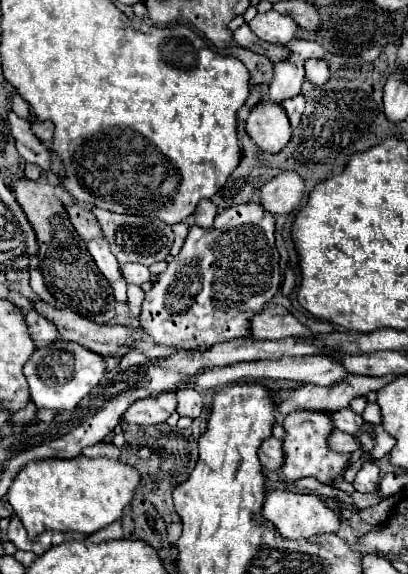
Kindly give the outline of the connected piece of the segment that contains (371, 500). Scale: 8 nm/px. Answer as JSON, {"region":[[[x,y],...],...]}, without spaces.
{"region":[[[354,491],[350,497],[354,499],[354,505],[360,507],[360,509],[372,507],[372,505],[376,505],[376,503],[382,499],[382,497],[378,497],[376,493],[360,493],[360,491]]]}

